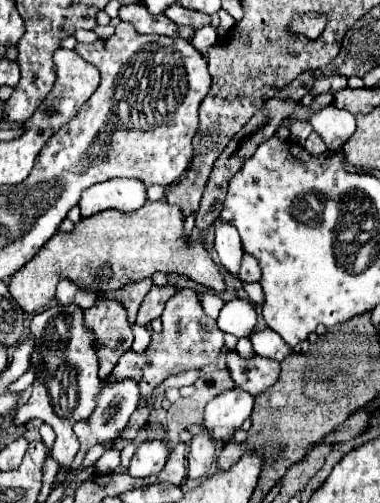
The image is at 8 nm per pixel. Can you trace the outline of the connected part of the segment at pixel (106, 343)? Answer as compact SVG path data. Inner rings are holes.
M102 293L94 307L86 309L88 327L96 333L100 357L100 377L108 377L118 357L132 347L132 331L126 317L126 307L120 301L106 299Z

